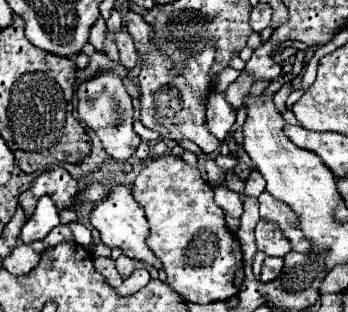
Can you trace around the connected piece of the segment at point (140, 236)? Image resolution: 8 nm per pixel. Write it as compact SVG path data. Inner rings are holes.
M116 184L110 188L108 196L104 200L100 200L94 210L90 212L90 224L100 232L100 238L106 246L114 248L122 248L122 252L130 258L142 260L152 264L154 268L160 268L160 260L156 260L154 252L146 246L146 236L148 236L148 222L144 216L144 210L140 208L140 204L136 204L136 200L132 198L132 190L126 184Z

